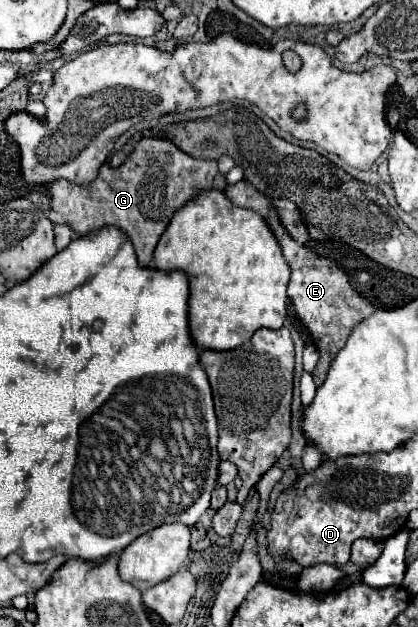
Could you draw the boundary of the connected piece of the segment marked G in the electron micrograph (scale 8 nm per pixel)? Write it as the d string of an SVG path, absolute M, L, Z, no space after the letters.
M141 138L119 168L101 168L91 184L75 186L65 180L53 182L49 186L49 220L69 224L79 236L103 226L117 226L131 238L139 262L149 266L173 212L199 190L211 188L215 174L215 160L195 160L167 138Z

